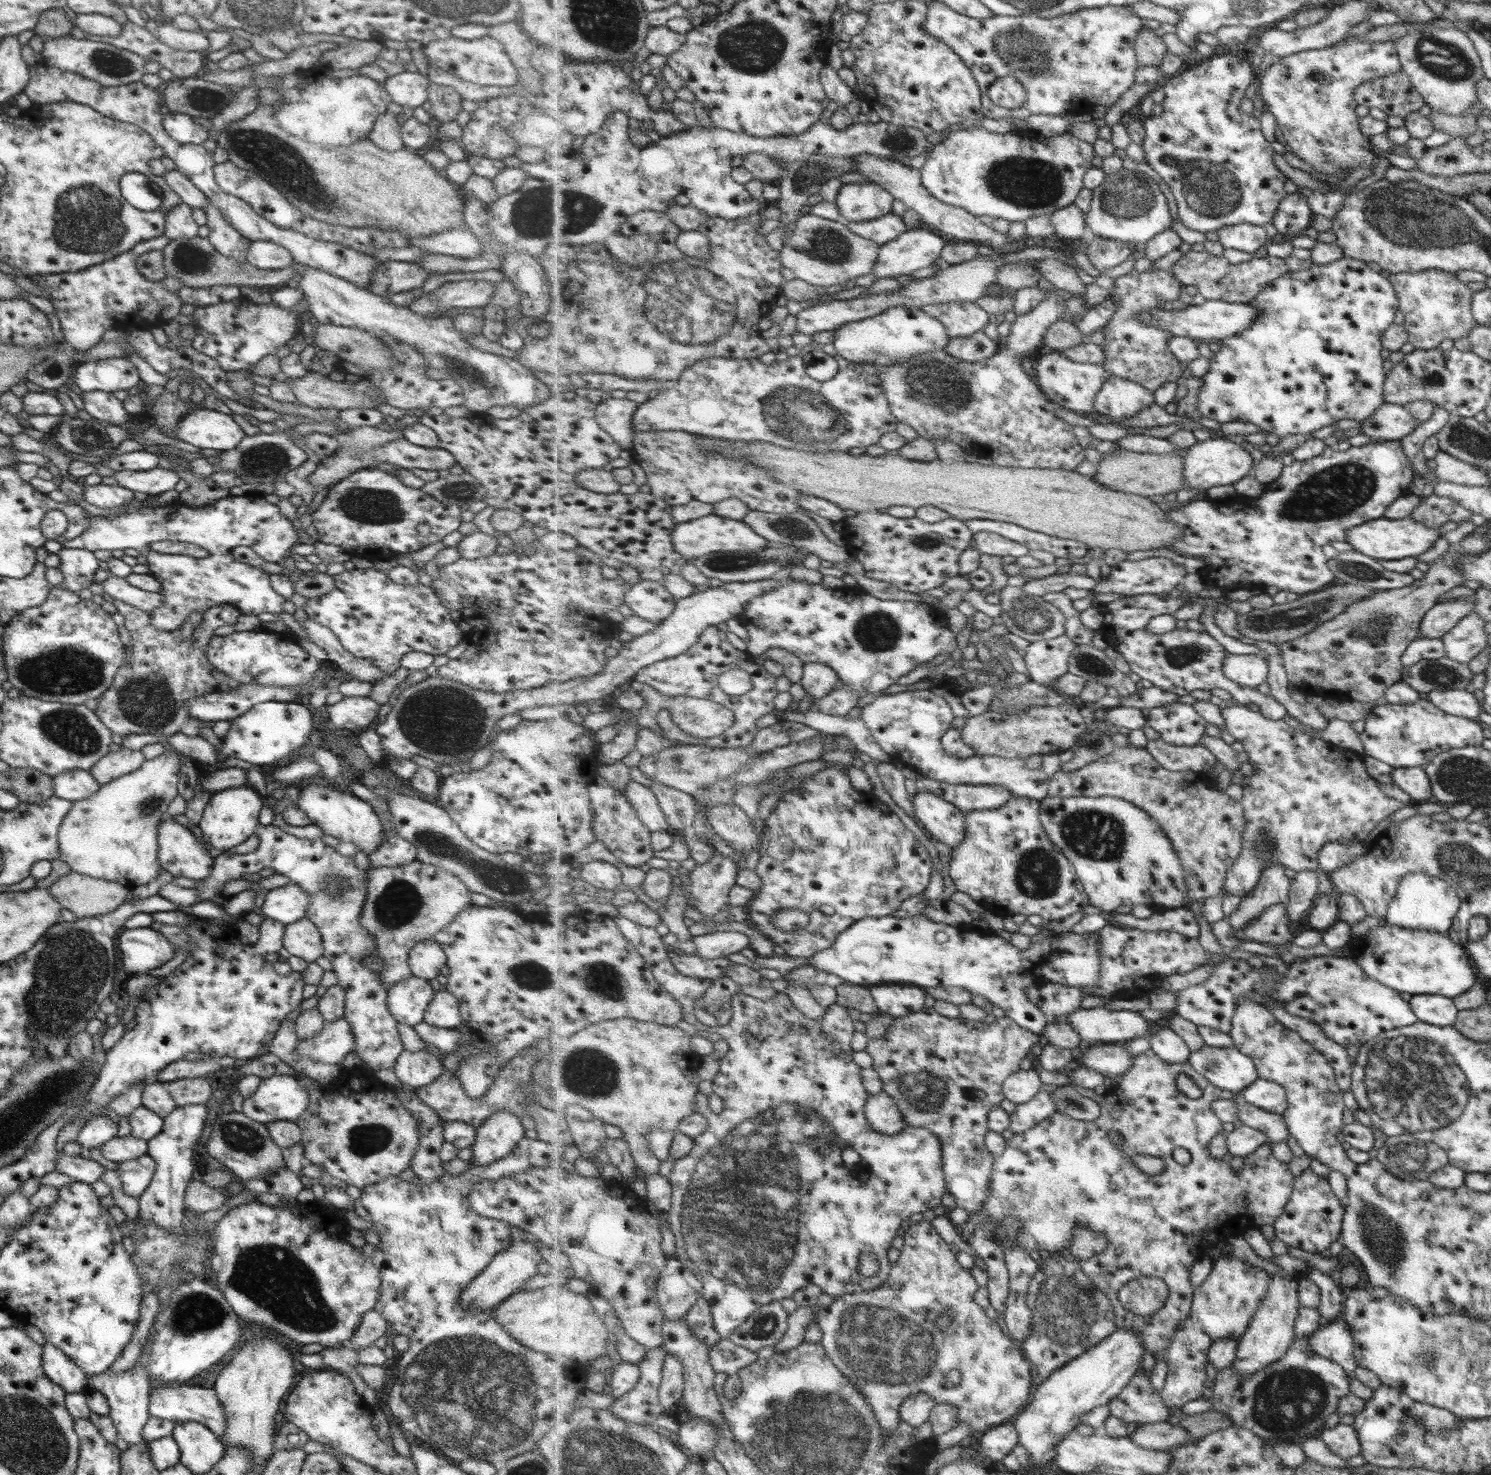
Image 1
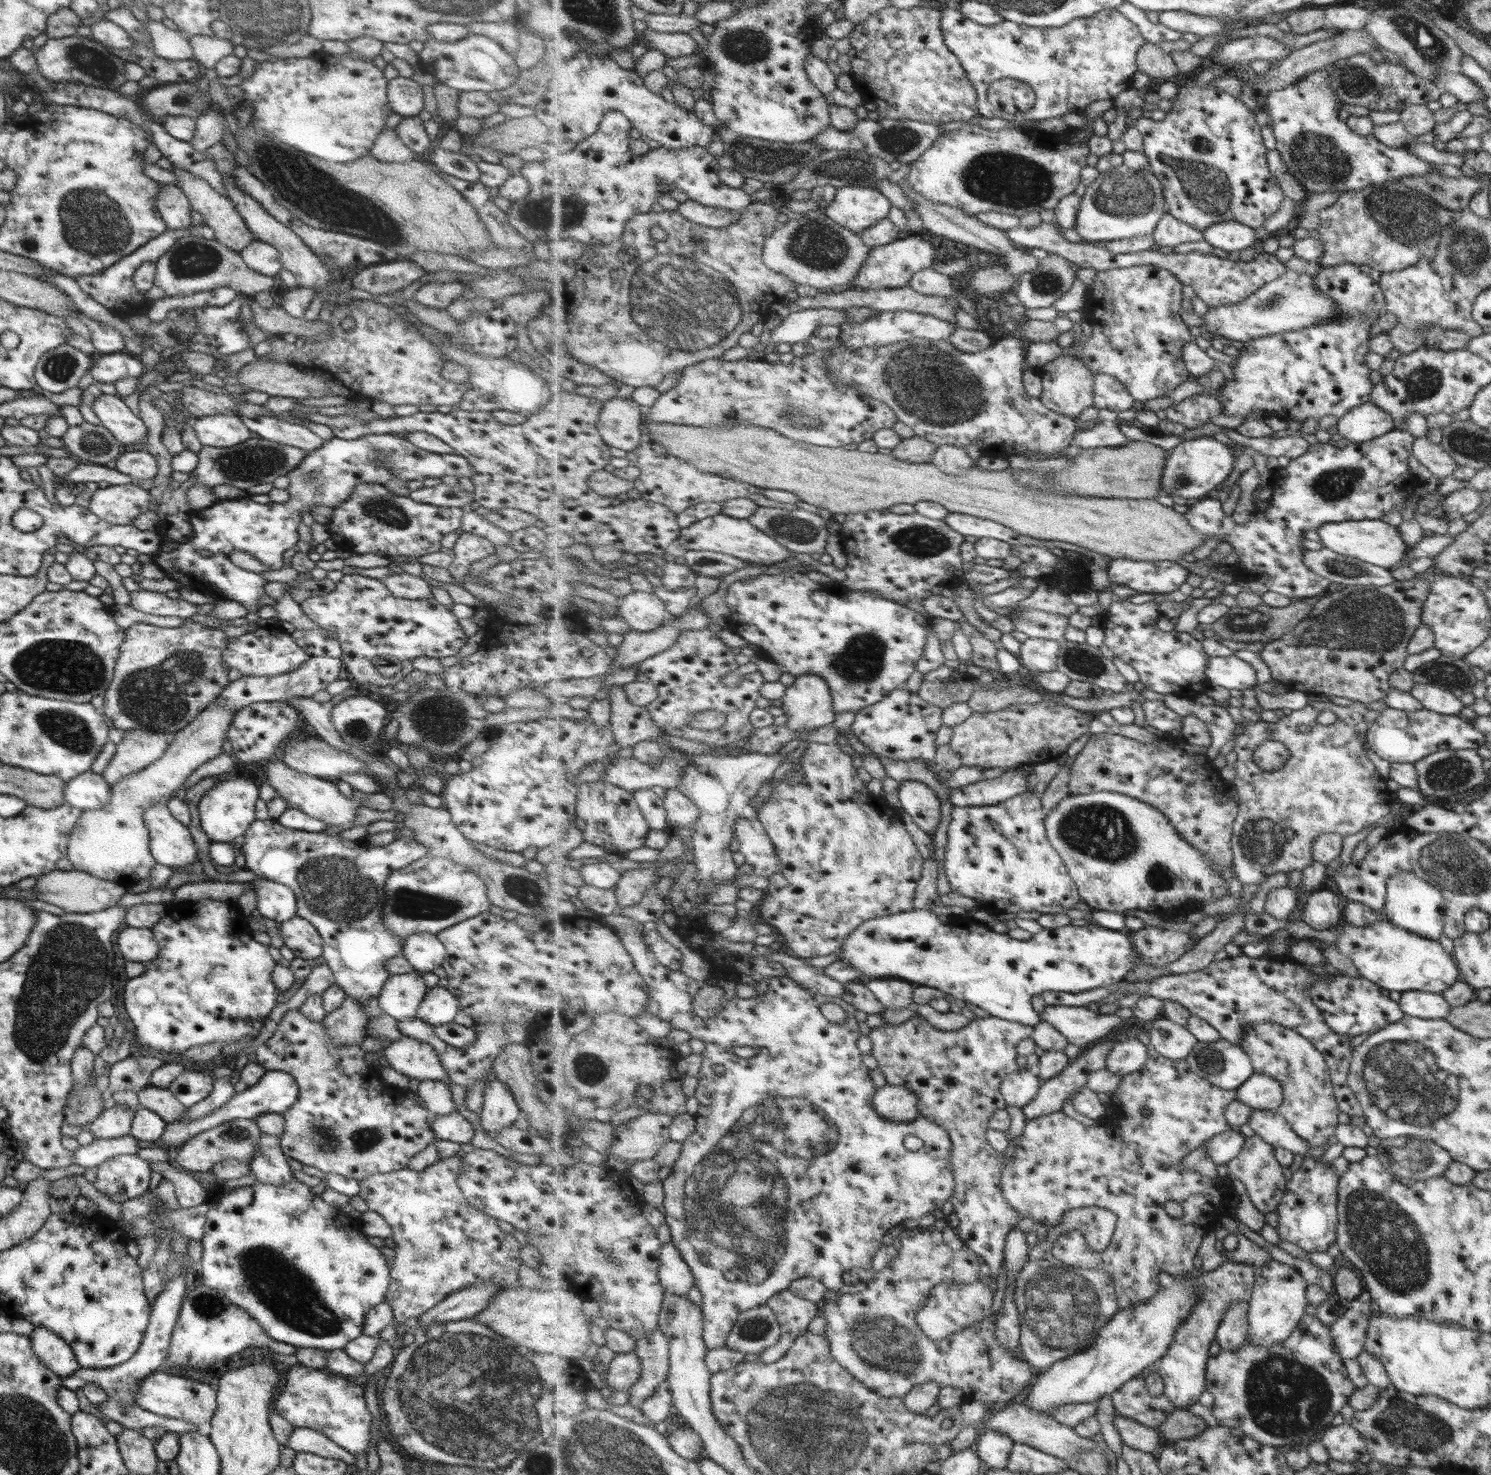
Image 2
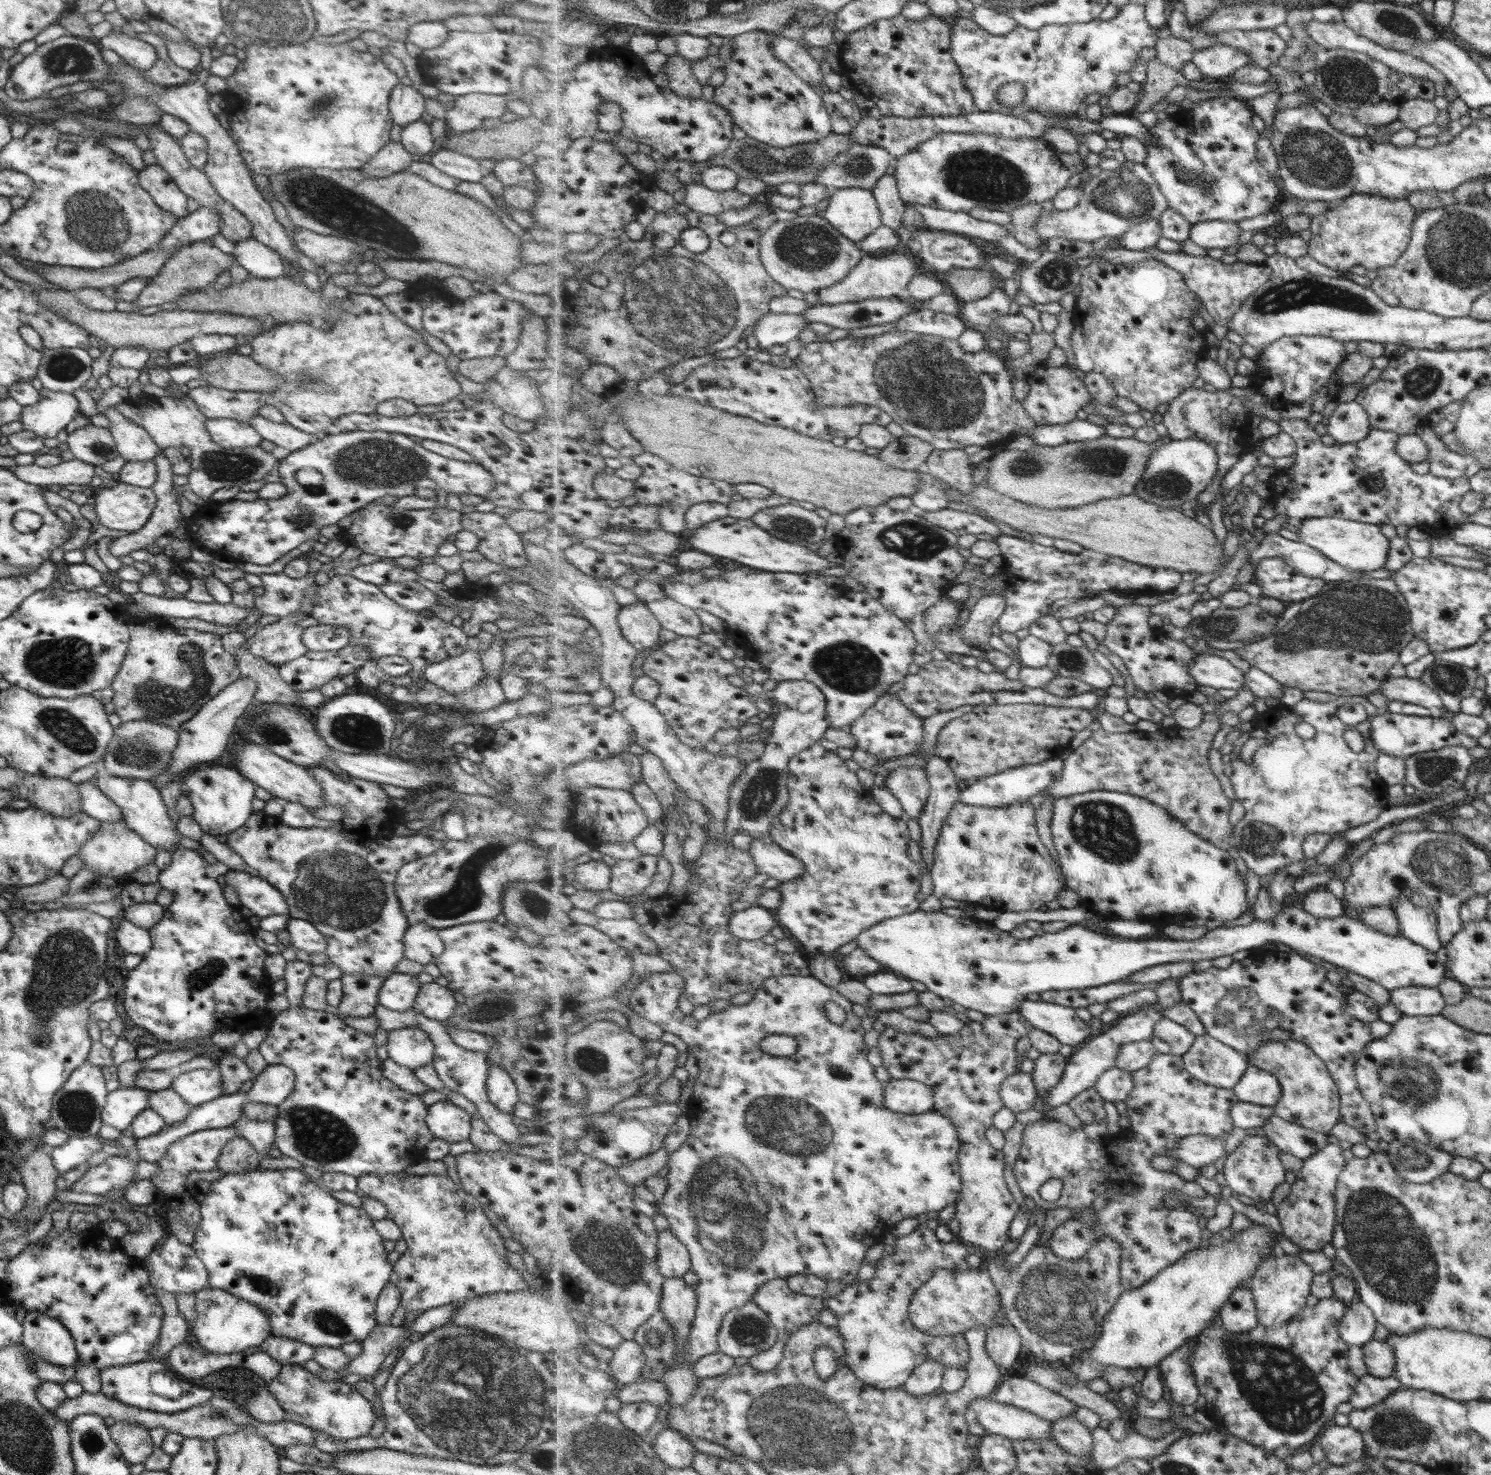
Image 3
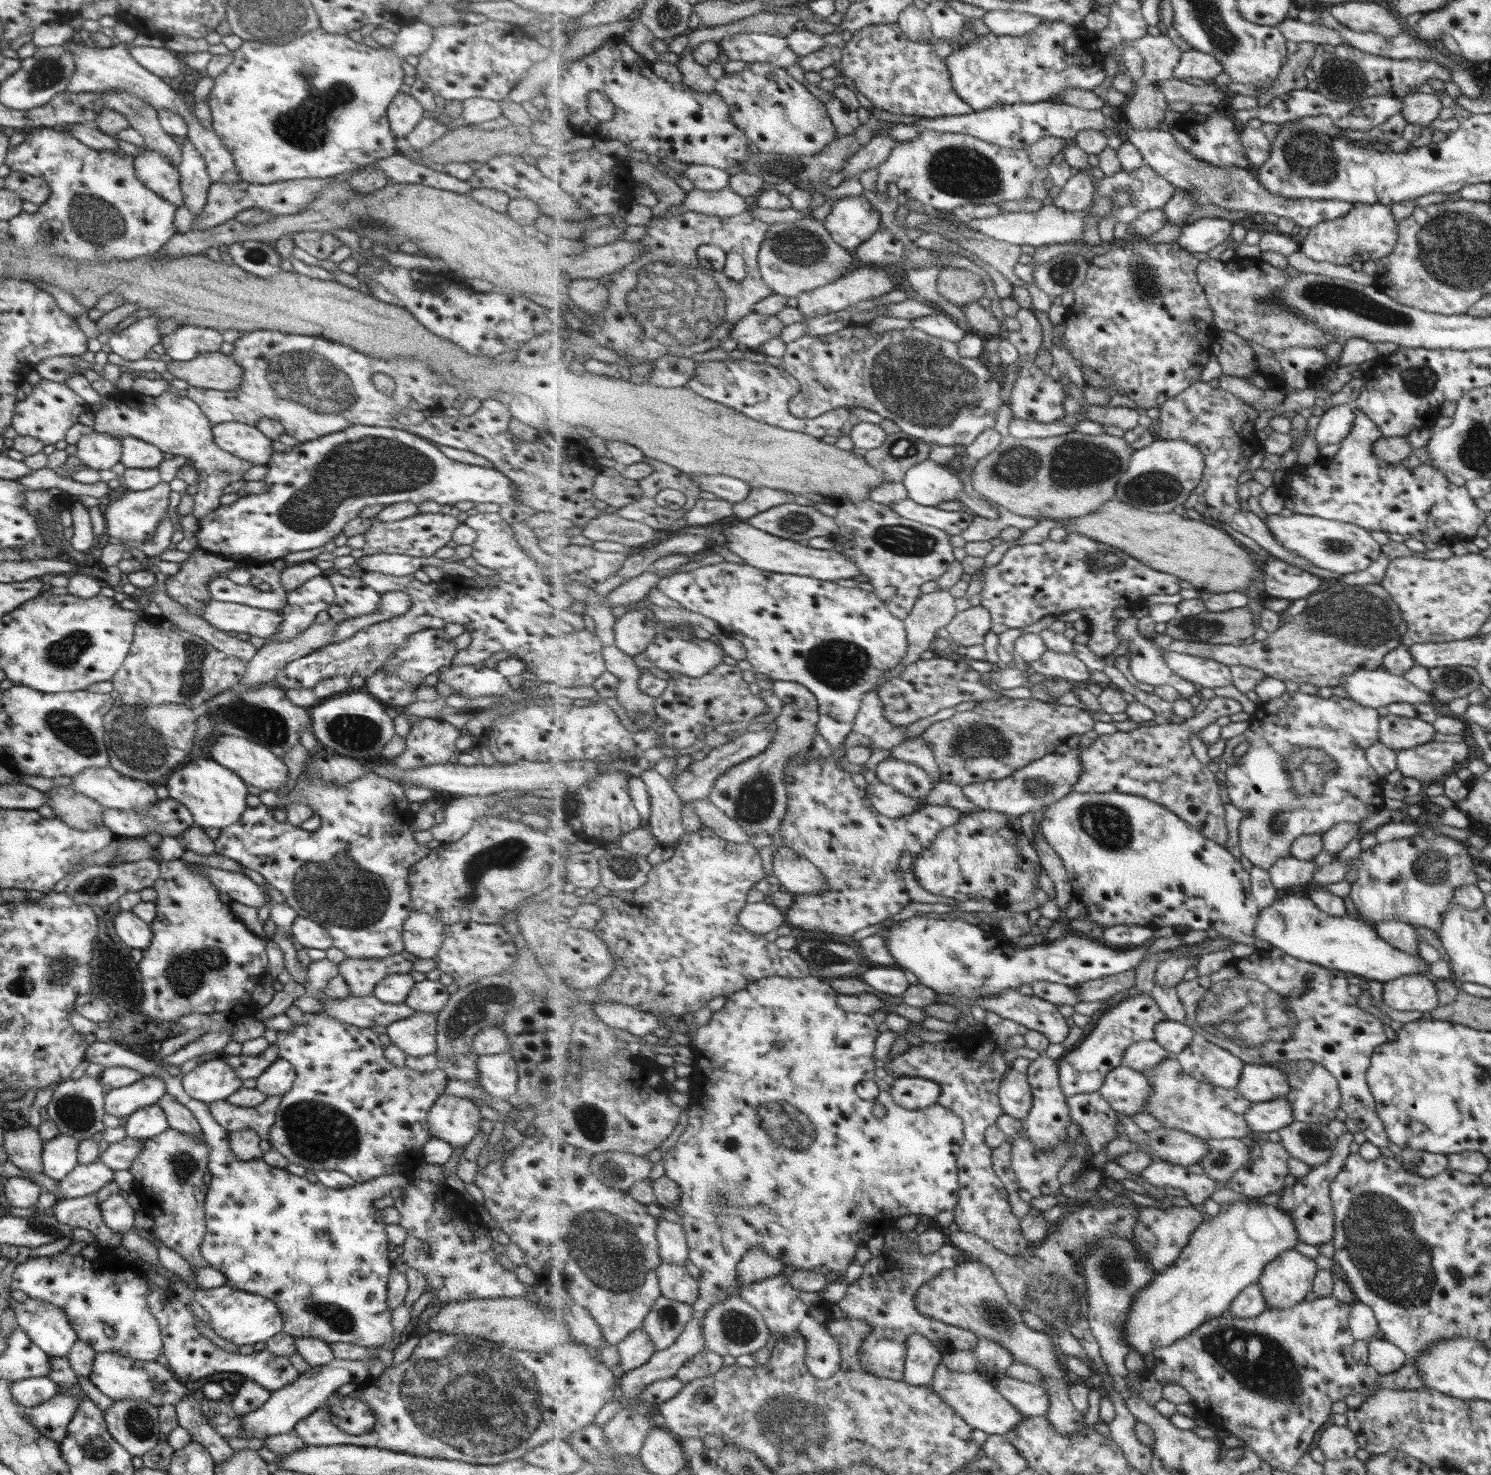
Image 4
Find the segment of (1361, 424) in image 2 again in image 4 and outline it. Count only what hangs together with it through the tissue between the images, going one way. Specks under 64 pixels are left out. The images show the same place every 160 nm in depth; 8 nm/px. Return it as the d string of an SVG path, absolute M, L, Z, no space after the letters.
M1335 405L1322 415L1317 431L1315 432L1315 443L1318 447L1328 444L1340 444L1352 430L1354 422L1353 406Z

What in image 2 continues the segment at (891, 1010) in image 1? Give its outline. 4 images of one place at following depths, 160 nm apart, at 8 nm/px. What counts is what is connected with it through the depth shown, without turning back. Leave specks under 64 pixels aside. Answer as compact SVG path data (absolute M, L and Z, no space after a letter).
M877 978L870 979L865 984L886 1009L911 1009L915 1007L913 997L916 985L908 980Z

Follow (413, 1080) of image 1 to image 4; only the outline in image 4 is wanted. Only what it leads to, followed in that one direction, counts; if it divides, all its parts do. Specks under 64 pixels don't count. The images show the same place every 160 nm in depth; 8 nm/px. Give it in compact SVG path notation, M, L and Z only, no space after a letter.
M413 1012L413 1015L396 1020L385 1027L386 1034L405 1056L421 1058L436 1052L437 1013Z

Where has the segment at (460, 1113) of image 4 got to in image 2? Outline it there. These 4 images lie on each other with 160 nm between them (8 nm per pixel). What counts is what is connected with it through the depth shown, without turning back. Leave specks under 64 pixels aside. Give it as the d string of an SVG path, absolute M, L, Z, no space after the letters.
M450 1112L445 1116L430 1115L429 1123L437 1140L448 1140L457 1144L467 1144L473 1138L473 1128L462 1115Z

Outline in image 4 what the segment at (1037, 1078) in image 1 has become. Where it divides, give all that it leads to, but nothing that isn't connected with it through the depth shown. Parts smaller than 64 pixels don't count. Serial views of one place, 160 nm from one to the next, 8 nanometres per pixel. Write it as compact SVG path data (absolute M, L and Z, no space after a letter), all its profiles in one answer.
M1010 1067L998 1092L1004 1112L1015 1118L1025 1120L1033 1104L1032 1086L1028 1074Z

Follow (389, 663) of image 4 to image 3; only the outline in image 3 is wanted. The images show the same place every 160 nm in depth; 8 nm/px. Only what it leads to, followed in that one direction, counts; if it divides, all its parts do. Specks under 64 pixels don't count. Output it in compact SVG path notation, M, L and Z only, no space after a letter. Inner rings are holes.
M345 570L339 571L338 574L329 578L324 585L316 588L315 598L312 600L311 606L308 608L308 616L315 618L317 624L325 624L331 626L342 626L348 630L348 644L362 644L364 650L368 654L368 661L364 662L358 669L354 670L355 678L361 686L365 688L377 688L381 682L389 682L393 686L406 686L408 684L418 682L419 676L422 674L423 667L428 664L460 655L467 649L467 635L450 623L435 617L428 613L427 610L407 610L392 600L389 600L379 588L379 583L366 583L353 578L347 574ZM381 656L401 656L405 658L411 669L399 677L391 677L383 673L376 667L375 661Z

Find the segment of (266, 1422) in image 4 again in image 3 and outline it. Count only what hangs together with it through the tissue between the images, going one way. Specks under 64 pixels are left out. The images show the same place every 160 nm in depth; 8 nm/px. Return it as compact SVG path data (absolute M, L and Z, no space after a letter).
M375 1325L367 1338L361 1342L362 1350L359 1356L350 1359L349 1364L342 1370L323 1369L317 1374L322 1381L335 1381L347 1373L359 1374L366 1379L373 1377L385 1356L394 1348L403 1346L409 1340L413 1330L402 1328L401 1325Z

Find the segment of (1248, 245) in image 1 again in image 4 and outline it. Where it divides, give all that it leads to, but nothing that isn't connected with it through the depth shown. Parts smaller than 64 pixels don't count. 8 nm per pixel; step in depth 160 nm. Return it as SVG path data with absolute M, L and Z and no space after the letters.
M1200 218L1181 228L1179 245L1189 253L1207 253L1232 236L1234 223L1221 218Z

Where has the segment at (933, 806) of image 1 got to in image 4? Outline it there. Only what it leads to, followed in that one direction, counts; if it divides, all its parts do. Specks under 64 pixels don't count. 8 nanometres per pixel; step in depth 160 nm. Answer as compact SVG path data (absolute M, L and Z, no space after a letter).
M888 757L876 766L876 776L883 784L893 786L913 799L927 797L934 788L932 778L923 768L894 757Z

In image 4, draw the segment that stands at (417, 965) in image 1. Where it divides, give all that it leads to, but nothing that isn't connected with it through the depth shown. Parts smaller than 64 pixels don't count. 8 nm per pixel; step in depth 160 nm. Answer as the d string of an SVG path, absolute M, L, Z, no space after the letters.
M412 911L402 924L404 951L417 959L434 959L443 940L443 927L440 920Z

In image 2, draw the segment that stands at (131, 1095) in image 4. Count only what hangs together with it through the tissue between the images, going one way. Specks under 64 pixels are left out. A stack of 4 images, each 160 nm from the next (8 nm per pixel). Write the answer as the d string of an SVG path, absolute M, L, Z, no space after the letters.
M109 1104L103 1109L87 1128L93 1139L117 1138L128 1134L134 1111L120 1106Z

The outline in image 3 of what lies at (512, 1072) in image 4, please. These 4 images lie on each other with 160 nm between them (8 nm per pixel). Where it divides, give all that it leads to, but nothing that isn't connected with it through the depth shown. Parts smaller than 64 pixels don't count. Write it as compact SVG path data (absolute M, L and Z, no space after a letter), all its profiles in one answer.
M489 1064L484 1087L488 1101L499 1112L512 1116L519 1100L516 1086L513 1084L508 1073L500 1066Z

